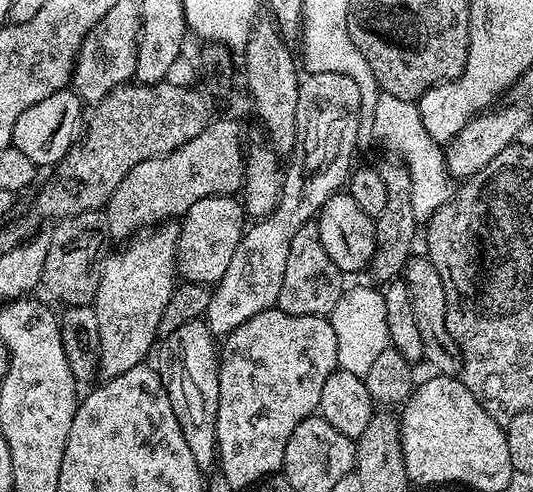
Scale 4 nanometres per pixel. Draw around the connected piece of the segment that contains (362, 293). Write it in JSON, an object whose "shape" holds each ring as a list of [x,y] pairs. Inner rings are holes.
{"shape":[[[372,284],[369,285],[357,285],[354,289],[353,286],[346,288],[339,303],[335,303],[332,313],[328,314],[331,327],[335,327],[337,369],[364,378],[368,369],[375,364],[375,358],[384,349],[390,348],[384,292]]]}

